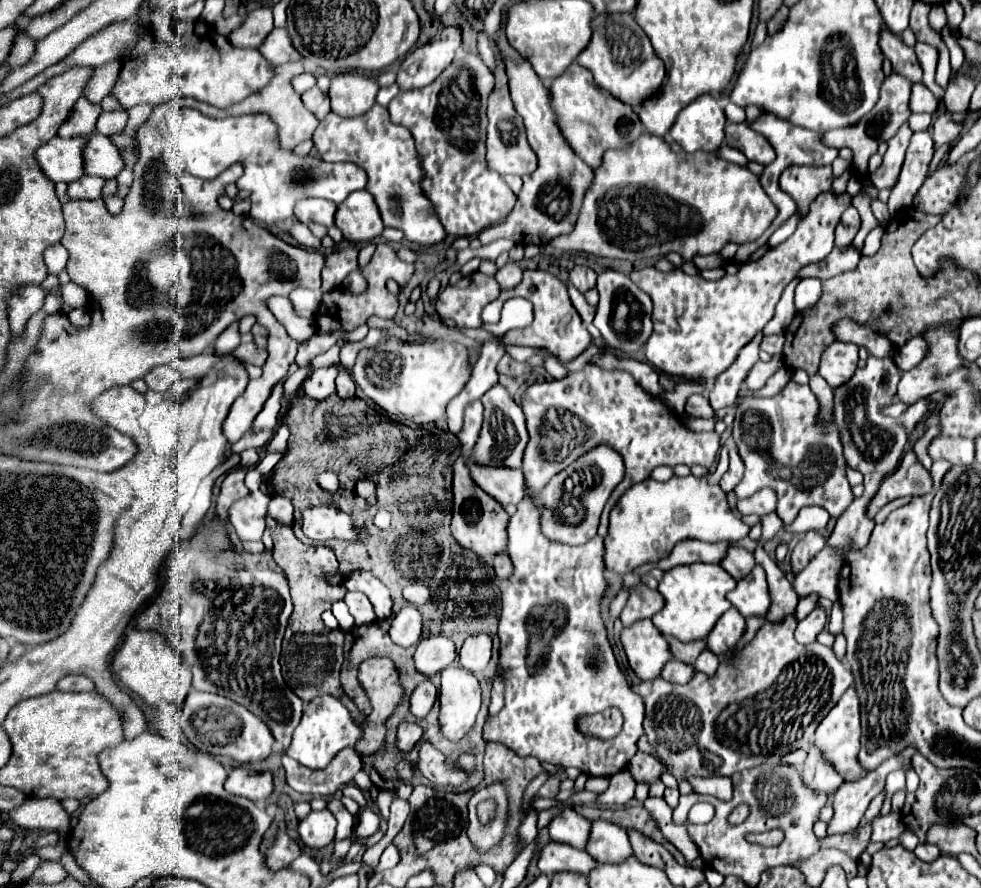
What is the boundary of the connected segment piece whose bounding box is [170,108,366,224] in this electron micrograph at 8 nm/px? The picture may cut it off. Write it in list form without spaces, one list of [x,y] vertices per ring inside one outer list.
[[[182,108],[170,114],[170,138],[174,148],[186,162],[186,170],[200,178],[214,178],[236,162],[244,164],[244,176],[238,188],[250,190],[250,218],[262,224],[274,224],[292,216],[292,208],[300,198],[326,198],[340,204],[348,194],[364,190],[366,174],[352,162],[328,164],[320,158],[298,158],[292,150],[282,150],[276,142],[274,122],[262,114],[244,114],[238,118],[214,120],[198,110]]]

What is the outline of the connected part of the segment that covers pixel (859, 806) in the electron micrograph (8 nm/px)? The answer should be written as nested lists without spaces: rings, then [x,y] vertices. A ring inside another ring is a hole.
[[[906,748],[904,754],[890,758],[888,762],[880,764],[876,770],[872,770],[866,778],[858,780],[858,782],[846,782],[838,788],[838,792],[832,796],[832,808],[834,808],[834,816],[828,822],[828,834],[848,834],[850,830],[854,830],[870,800],[880,794],[884,790],[884,780],[892,770],[900,768],[900,762],[904,758],[910,758],[914,754],[912,748]]]

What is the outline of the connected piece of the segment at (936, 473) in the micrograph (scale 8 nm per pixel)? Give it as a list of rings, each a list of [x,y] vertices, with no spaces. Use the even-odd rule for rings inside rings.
[[[940,458],[940,460],[936,460],[936,462],[932,464],[930,472],[932,472],[932,478],[934,478],[934,486],[936,486],[936,490],[940,488],[940,484],[942,484],[942,478],[944,478],[946,470],[950,470],[950,468],[952,468],[952,464],[950,464],[948,460],[944,460],[944,458]]]

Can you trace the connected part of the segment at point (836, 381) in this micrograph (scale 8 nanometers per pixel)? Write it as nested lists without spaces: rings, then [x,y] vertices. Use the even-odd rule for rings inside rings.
[[[834,342],[822,354],[818,374],[832,386],[838,388],[846,384],[858,368],[858,346],[848,342]]]

